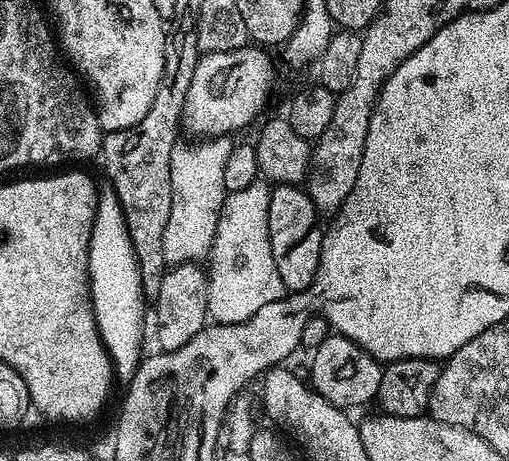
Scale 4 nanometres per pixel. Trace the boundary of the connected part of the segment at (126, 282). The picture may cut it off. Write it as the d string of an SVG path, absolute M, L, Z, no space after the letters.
M106 180L100 181L97 187L96 212L89 239L88 262L90 296L97 328L113 363L116 379L120 383L122 381L123 384L128 384L133 380L143 358L141 346L147 301L142 294L138 260L135 258L134 246L131 244L121 203L114 187Z

